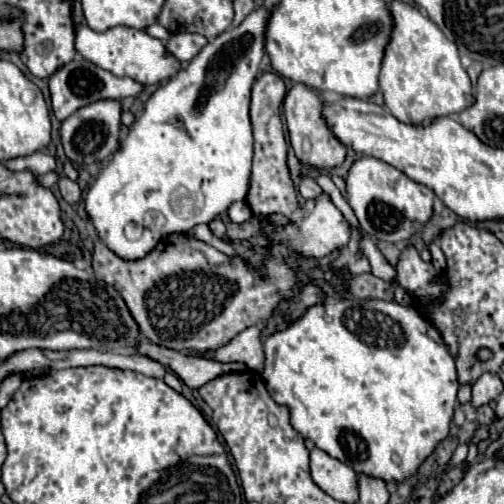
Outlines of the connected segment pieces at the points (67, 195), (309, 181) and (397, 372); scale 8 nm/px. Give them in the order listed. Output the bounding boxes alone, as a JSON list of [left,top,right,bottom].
[[58,176,80,204],[298,176,322,198],[262,300,460,484]]

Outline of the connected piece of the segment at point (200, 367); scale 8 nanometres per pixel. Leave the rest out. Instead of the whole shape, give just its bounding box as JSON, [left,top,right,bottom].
[138,340,246,388]

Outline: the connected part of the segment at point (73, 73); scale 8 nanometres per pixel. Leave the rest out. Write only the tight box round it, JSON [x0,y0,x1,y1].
[50,54,144,120]

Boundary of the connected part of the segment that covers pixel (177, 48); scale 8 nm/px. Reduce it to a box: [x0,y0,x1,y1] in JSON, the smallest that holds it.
[166,34,206,62]

